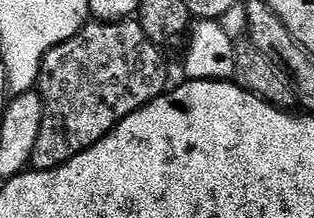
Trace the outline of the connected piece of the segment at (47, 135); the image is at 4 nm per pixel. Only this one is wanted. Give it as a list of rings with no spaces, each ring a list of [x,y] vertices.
[[[136,18],[122,19],[120,23],[90,21],[75,37],[63,41],[60,47],[51,49],[43,57],[41,72],[37,74],[37,94],[41,98],[41,124],[33,146],[31,167],[34,171],[53,171],[69,163],[79,153],[91,149],[131,113],[145,107],[166,90],[165,67],[145,60],[141,51],[150,50],[151,44],[141,31]]]

